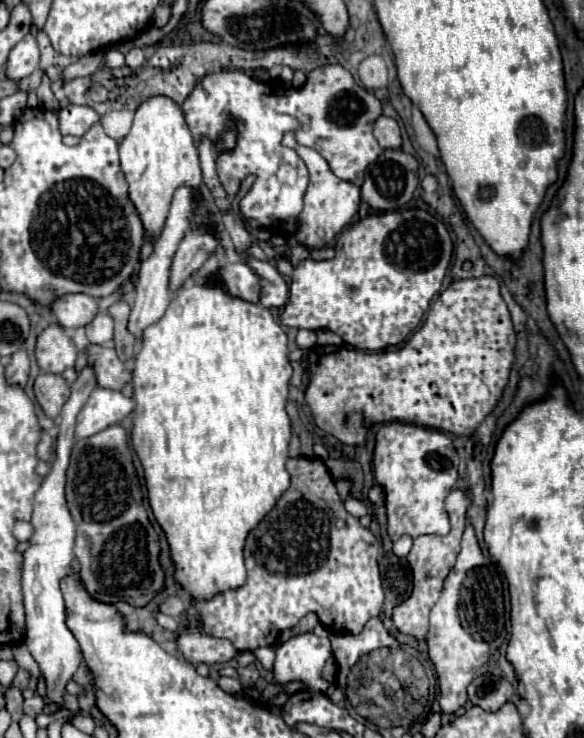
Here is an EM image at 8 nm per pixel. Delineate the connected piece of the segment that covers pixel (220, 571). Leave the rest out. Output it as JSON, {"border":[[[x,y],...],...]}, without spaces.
{"border":[[[207,273],[203,277],[195,277],[189,285],[179,287],[173,293],[175,299],[171,299],[165,315],[155,323],[149,325],[143,331],[141,349],[135,355],[133,365],[133,399],[137,401],[135,417],[133,417],[133,449],[137,457],[141,459],[141,465],[145,469],[145,481],[149,491],[149,503],[151,509],[163,527],[171,557],[175,561],[175,579],[181,583],[183,589],[187,589],[195,599],[209,599],[221,591],[237,589],[245,583],[247,571],[243,565],[243,545],[247,539],[247,533],[273,509],[277,499],[287,491],[289,487],[289,473],[285,469],[287,463],[287,447],[291,439],[291,423],[285,411],[287,393],[289,393],[289,377],[291,377],[291,365],[289,365],[289,351],[287,351],[287,335],[281,329],[281,325],[273,319],[271,311],[263,307],[261,303],[249,303],[239,297],[231,297],[221,281],[215,279],[215,273]]]}

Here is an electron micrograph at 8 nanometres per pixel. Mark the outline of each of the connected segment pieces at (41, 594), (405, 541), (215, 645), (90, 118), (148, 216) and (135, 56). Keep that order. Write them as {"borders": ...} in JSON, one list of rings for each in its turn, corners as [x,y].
{"borders":[[[[85,367],[79,377],[71,383],[71,395],[65,401],[61,415],[59,415],[59,435],[55,445],[55,459],[51,463],[51,471],[45,475],[41,487],[35,493],[35,507],[31,525],[35,527],[33,537],[29,539],[29,549],[23,553],[23,605],[25,605],[25,645],[29,647],[31,655],[39,663],[45,679],[47,679],[47,695],[43,697],[43,713],[53,715],[63,709],[65,685],[71,681],[73,673],[79,667],[81,651],[75,635],[67,629],[65,623],[65,599],[61,593],[61,581],[73,575],[73,541],[75,541],[75,523],[69,515],[65,503],[65,473],[69,465],[71,447],[75,443],[75,417],[79,409],[87,403],[87,397],[97,387],[93,371]]],[[[403,535],[399,541],[393,543],[393,553],[395,553],[397,557],[405,557],[405,555],[411,551],[411,545],[413,545],[413,539],[407,537],[407,535]]],[[[197,621],[191,623],[191,629],[181,633],[177,645],[179,645],[179,651],[183,653],[183,657],[189,659],[193,665],[225,663],[237,655],[237,649],[229,641],[205,635]]],[[[67,105],[59,111],[59,127],[63,135],[77,135],[81,137],[91,125],[95,125],[101,117],[95,109],[87,105]]],[[[167,95],[143,101],[135,111],[131,131],[119,141],[119,157],[129,183],[129,199],[137,207],[145,231],[157,239],[167,219],[173,191],[181,185],[201,187],[203,181],[197,147],[185,123],[183,109]]],[[[135,47],[132,48],[126,55],[125,55],[125,63],[126,66],[130,67],[131,69],[136,69],[143,65],[145,61],[145,54],[140,53],[141,49]]]]}

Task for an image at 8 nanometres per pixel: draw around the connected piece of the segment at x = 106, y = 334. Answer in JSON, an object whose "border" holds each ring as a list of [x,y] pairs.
{"border":[[[99,313],[87,327],[87,339],[91,343],[97,343],[97,345],[103,345],[103,343],[109,343],[113,339],[113,319],[111,315],[107,313]]]}

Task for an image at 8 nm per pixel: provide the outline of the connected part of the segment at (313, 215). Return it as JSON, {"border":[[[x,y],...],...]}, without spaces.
{"border":[[[323,159],[309,163],[309,175],[311,181],[303,197],[303,213],[299,213],[299,221],[297,221],[297,229],[293,231],[293,237],[299,245],[307,245],[309,249],[321,249],[329,245],[351,223],[353,215],[357,213],[361,197],[359,197],[359,187],[335,177]]]}

